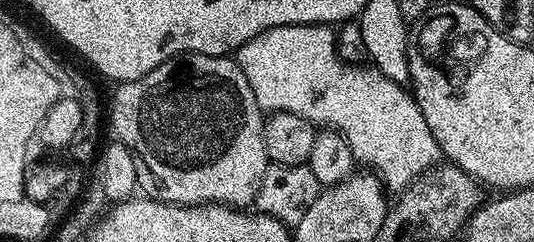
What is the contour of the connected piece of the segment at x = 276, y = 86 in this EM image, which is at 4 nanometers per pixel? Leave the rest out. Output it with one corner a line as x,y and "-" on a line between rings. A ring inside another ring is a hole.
318,23
266,29
266,33
258,33
258,37
246,41
246,45
235,52
234,58
242,73
246,73
246,81
250,81
250,89
261,111
297,115
308,123
317,123
317,128
337,131
347,139
357,164
365,163
368,166
365,168
371,169
389,192
404,191
415,179
441,162
438,141
434,141
434,133
430,133
430,125
426,125
426,117
422,117
411,90
390,81
390,77
382,74
375,65
347,67
336,52
332,31
331,26

